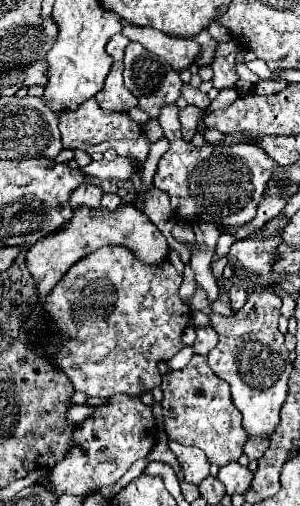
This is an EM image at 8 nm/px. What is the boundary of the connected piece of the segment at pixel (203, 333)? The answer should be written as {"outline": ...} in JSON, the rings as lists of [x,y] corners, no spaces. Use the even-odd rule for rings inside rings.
{"outline":[[[208,325],[202,329],[196,329],[196,341],[194,341],[194,353],[208,355],[210,349],[218,345],[218,333]]]}

